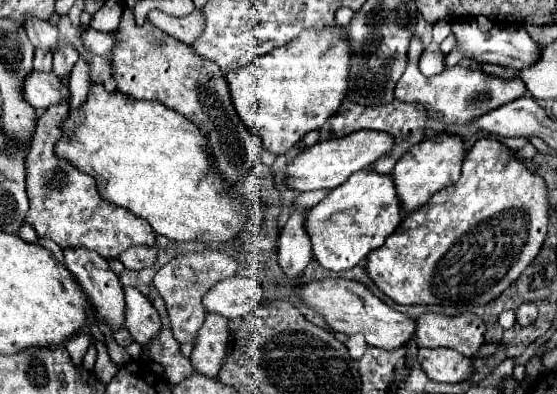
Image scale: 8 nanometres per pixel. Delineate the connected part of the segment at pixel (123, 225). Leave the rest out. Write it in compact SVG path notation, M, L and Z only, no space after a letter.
M53 105L53 109L47 109L37 121L37 131L25 159L29 195L29 213L25 221L39 237L51 239L63 249L85 247L105 259L117 259L131 245L155 245L155 235L143 219L137 219L115 205L107 205L97 197L97 187L91 175L81 173L67 159L55 155L55 145L63 135L61 125L65 123L67 113L67 105Z

